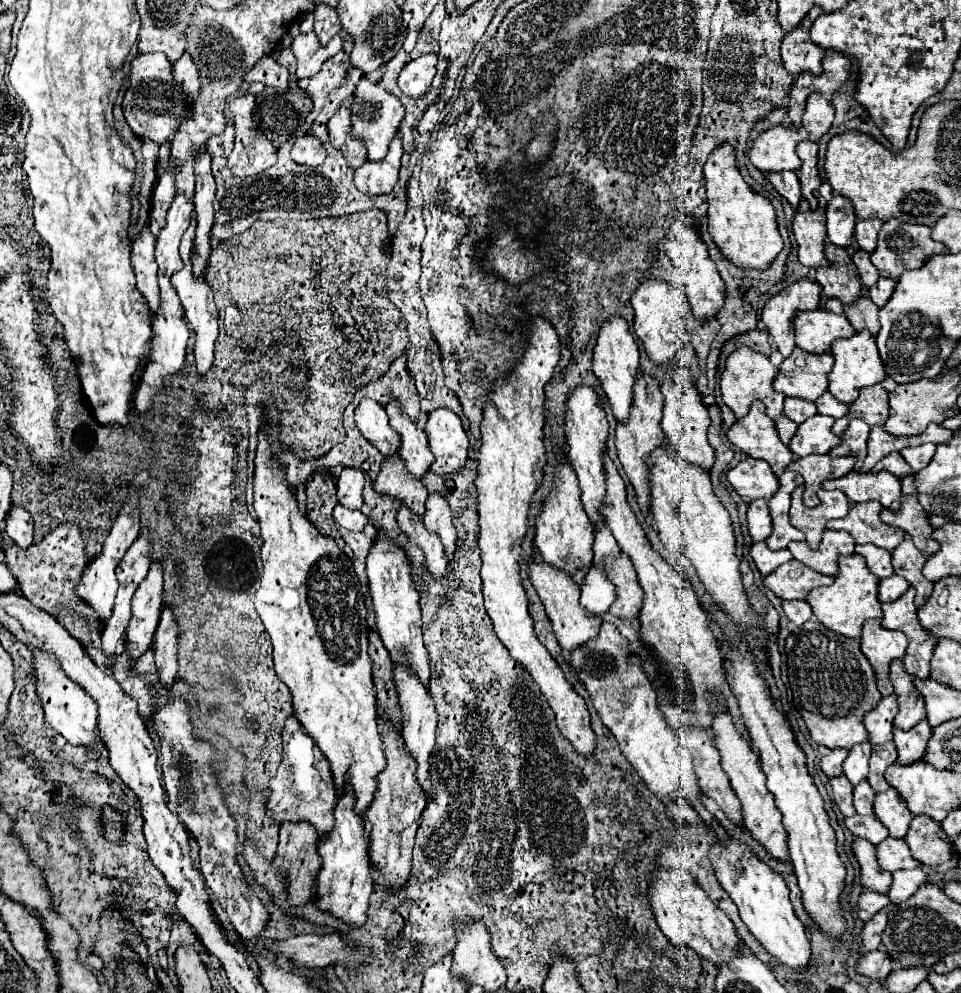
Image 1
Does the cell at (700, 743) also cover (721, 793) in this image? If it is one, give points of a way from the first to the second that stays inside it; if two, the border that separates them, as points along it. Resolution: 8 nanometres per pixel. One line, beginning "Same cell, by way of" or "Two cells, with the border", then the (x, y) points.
Same cell, by way of (701, 750)

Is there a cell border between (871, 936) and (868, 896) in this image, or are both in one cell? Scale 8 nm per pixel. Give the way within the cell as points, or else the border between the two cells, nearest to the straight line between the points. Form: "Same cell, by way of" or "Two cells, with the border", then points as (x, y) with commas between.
Two cells, with the border (865, 922), (868, 922), (873, 916), (877, 915), (877, 912), (880, 912), (883, 908), (885, 908), (885, 906), (888, 906), (891, 903)

